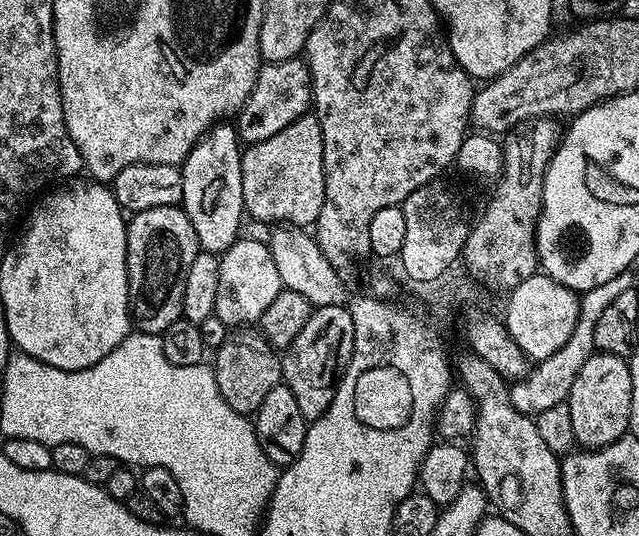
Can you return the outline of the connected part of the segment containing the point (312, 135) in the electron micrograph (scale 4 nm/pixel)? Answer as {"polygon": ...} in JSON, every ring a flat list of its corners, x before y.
{"polygon":[[304,115,281,131,250,144,241,155,245,212,257,221,309,227,325,202,323,135,316,116]]}

